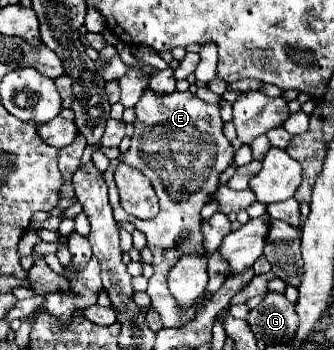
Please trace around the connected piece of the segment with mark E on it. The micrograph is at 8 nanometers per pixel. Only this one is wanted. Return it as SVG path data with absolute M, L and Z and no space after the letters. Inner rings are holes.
M146 90L140 98L140 102L134 106L136 122L134 122L134 136L128 152L118 156L120 162L126 162L138 170L144 170L144 176L150 178L158 200L160 200L160 212L154 220L136 220L134 216L126 214L118 202L118 190L114 184L114 170L118 166L108 166L104 172L104 182L108 184L108 196L112 204L114 218L118 224L132 222L138 230L142 230L148 238L148 248L154 254L154 276L148 284L148 294L152 298L152 308L160 312L164 328L182 328L196 316L196 308L208 300L208 292L192 306L192 308L180 308L176 304L176 298L170 294L166 286L166 276L170 268L176 264L180 256L198 254L204 256L204 236L202 236L202 218L200 210L204 204L212 200L212 192L218 188L220 174L232 164L234 148L230 140L222 132L222 118L220 118L220 106L218 104L206 104L200 98L192 96L190 91L180 92L175 90L172 94L154 94L152 90ZM190 232L190 240L176 242L178 234Z

